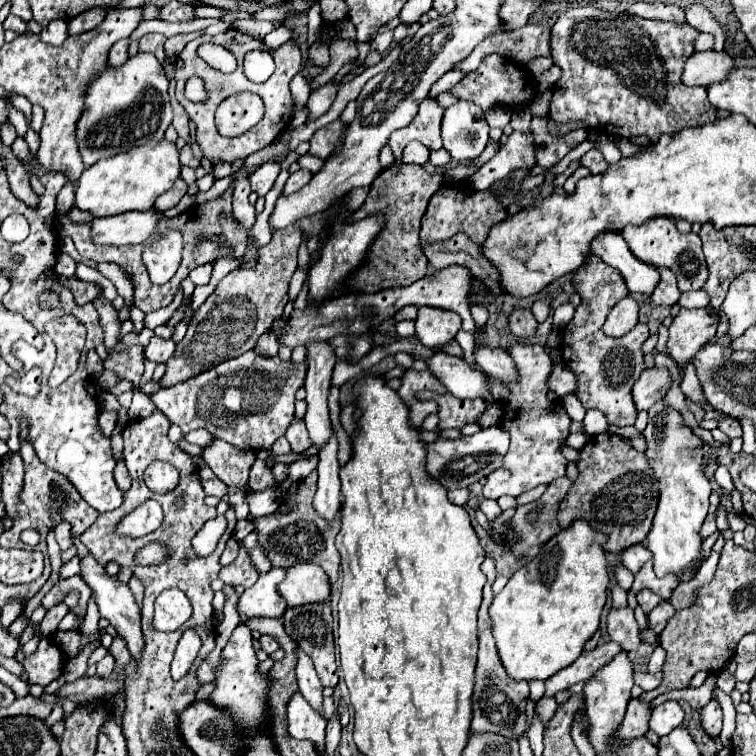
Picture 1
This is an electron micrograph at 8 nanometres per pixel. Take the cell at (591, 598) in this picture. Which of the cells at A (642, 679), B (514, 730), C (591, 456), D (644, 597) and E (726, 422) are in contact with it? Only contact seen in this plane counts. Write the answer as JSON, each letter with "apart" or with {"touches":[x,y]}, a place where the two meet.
{"A":"apart","B":{"touches":[497,646]},"C":{"touches":[593,527]},"D":"apart","E":"apart"}

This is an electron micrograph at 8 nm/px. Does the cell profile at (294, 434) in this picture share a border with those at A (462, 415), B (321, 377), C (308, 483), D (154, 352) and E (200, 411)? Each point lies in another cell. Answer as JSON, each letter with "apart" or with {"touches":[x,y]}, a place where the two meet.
{"A":"apart","B":{"touches":[307,431]},"C":"apart","D":"apart","E":{"touches":[287,426]}}

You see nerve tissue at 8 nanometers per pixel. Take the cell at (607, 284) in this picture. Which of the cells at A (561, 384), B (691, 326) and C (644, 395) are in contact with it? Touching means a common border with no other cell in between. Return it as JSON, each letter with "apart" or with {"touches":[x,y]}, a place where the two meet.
{"A":{"touches":[573,373]},"B":"apart","C":{"touches":[630,391]}}

